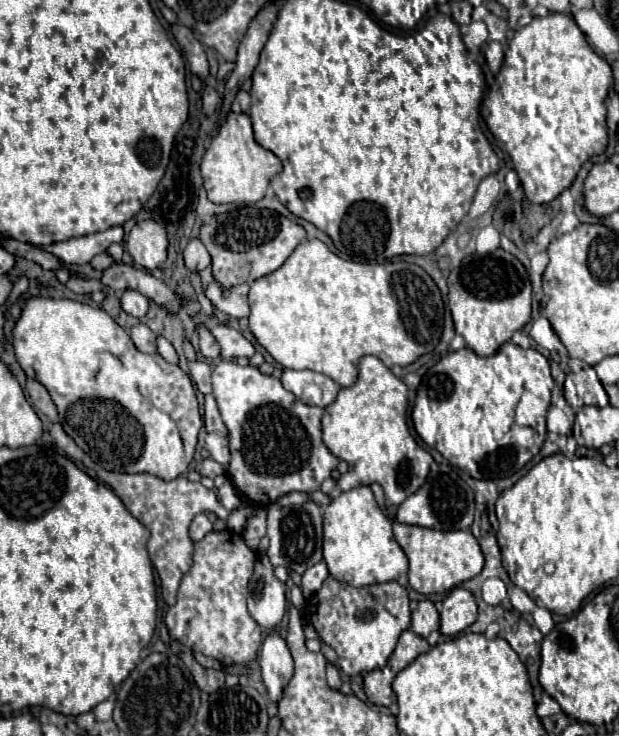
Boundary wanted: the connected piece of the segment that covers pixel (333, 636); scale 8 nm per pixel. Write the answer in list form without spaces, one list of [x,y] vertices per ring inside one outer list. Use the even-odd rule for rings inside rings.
[[[327,577],[323,587],[313,595],[309,609],[315,631],[323,643],[337,651],[337,665],[347,675],[359,675],[385,667],[399,635],[409,629],[411,623],[409,597],[397,581],[355,589],[333,577]]]

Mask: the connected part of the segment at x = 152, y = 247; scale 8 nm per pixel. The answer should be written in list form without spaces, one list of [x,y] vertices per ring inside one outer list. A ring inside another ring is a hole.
[[[153,219],[139,221],[129,237],[127,237],[127,251],[133,261],[149,271],[157,269],[167,259],[167,231]]]

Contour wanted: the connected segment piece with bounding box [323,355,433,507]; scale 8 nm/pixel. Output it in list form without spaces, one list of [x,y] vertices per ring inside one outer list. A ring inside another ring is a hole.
[[[363,357],[357,383],[341,389],[335,403],[325,407],[323,415],[323,441],[327,449],[337,459],[351,465],[351,471],[338,479],[341,491],[379,483],[385,491],[387,505],[397,507],[425,483],[433,457],[411,437],[405,419],[407,385],[377,357]]]

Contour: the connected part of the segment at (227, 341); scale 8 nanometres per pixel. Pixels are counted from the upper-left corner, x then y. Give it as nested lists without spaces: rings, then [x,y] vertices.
[[[229,325],[213,327],[213,337],[221,345],[221,359],[235,359],[235,357],[251,359],[255,355],[253,343],[249,339],[245,339],[241,335],[241,331],[237,331]]]

